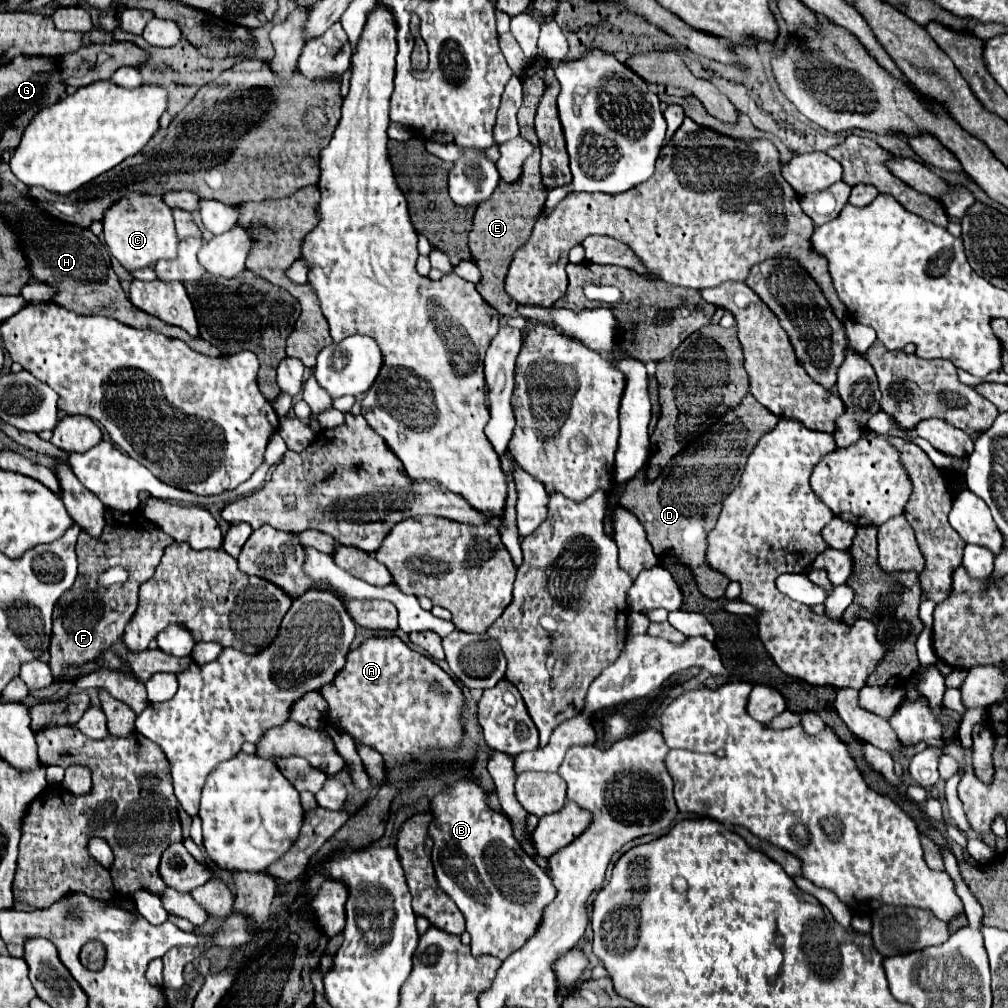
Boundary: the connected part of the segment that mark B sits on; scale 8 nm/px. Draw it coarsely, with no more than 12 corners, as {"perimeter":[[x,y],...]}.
{"perimeter":[[490,792],[432,798],[436,882],[506,960],[556,888]]}

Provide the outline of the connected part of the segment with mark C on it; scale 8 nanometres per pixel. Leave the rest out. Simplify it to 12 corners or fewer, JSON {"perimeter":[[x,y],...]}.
{"perimeter":[[128,194],[102,218],[126,270],[174,260],[172,210]]}

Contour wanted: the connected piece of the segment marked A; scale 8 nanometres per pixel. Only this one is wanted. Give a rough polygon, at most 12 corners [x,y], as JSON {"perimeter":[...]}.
{"perimeter":[[396,634],[320,688],[324,724],[382,756],[454,752],[462,688]]}

